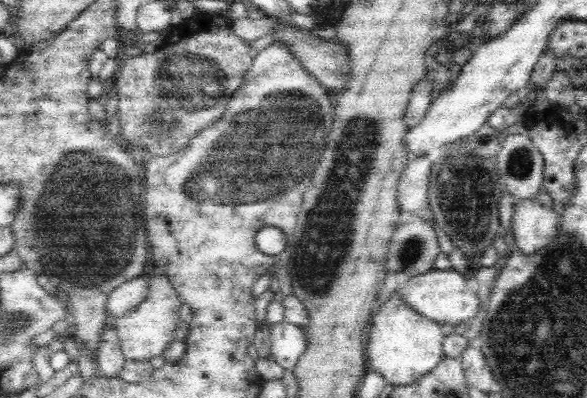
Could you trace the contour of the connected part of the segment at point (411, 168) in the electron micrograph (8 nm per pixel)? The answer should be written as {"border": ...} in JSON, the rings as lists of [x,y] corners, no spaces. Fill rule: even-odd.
{"border":[[[423,154],[408,162],[397,183],[399,213],[411,213],[409,217],[431,219],[427,206],[427,185],[432,168],[432,157]]]}

